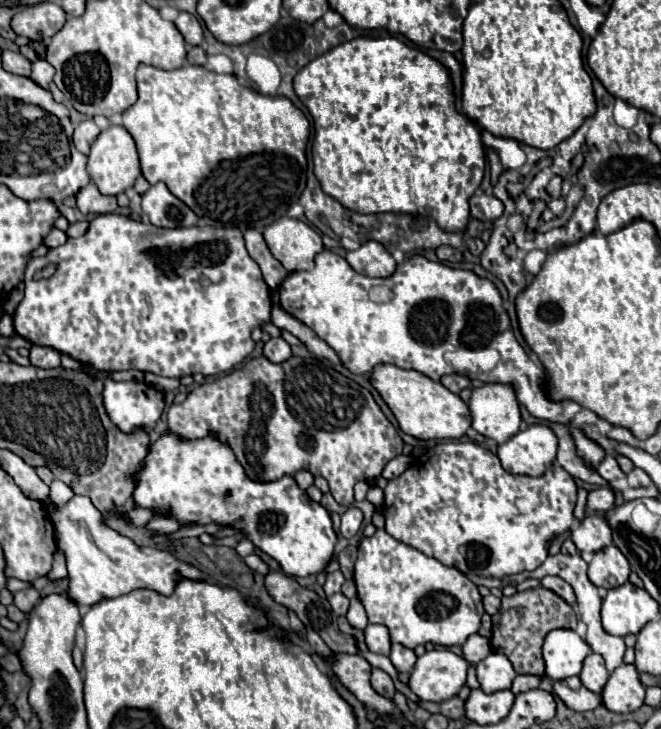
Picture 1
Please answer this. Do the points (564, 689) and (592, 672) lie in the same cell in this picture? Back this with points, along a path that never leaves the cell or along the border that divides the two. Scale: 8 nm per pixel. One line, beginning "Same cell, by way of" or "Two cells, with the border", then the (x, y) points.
Two cells, with the border (579, 676), (580, 680), (582, 681), (582, 684), (584, 684), (584, 686), (586, 686), (588, 690), (591, 690), (592, 692), (601, 695)

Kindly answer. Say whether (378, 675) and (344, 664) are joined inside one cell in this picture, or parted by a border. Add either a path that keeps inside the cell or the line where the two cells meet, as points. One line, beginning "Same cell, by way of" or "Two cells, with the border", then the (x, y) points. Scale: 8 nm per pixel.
Two cells, with the border (370, 669), (372, 688), (385, 699), (393, 700)

